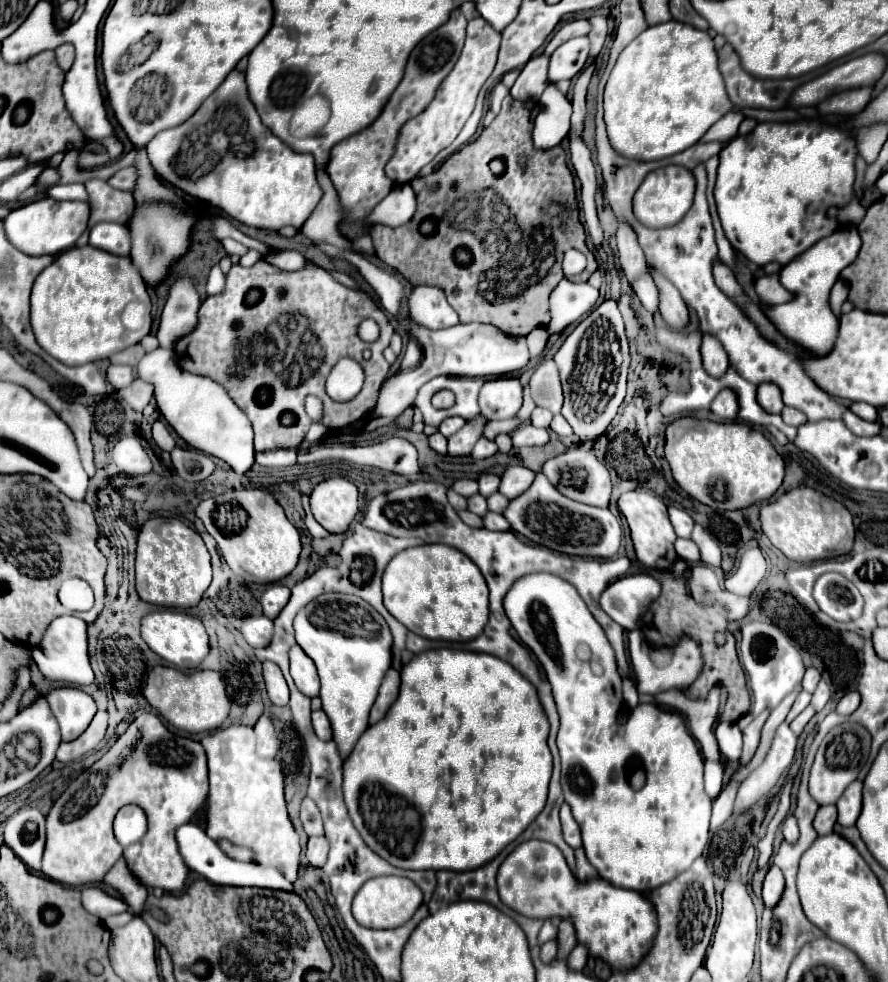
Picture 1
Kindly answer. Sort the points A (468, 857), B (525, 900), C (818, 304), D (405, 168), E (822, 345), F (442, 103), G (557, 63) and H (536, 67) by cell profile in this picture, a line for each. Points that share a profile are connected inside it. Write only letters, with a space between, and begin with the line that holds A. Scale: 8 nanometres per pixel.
A
B
C E
D F
G
H

